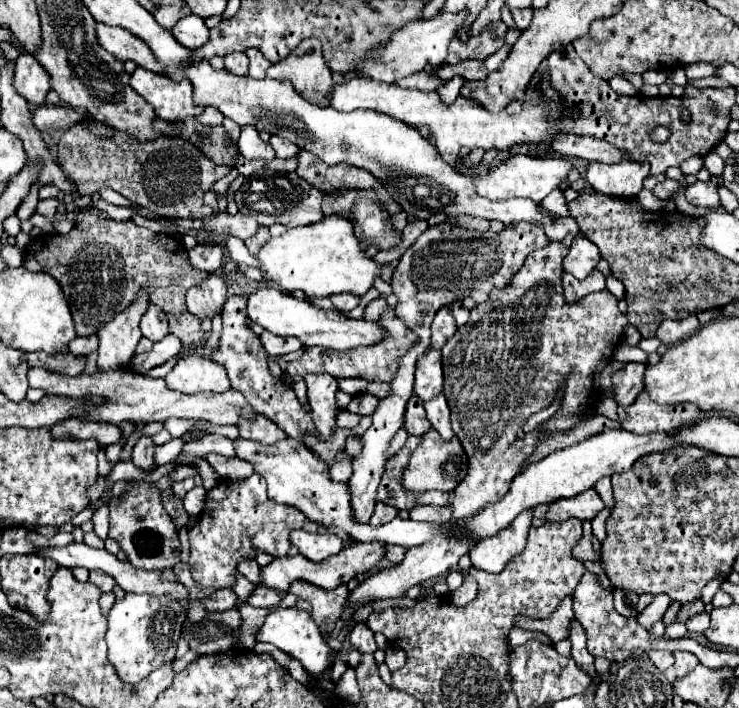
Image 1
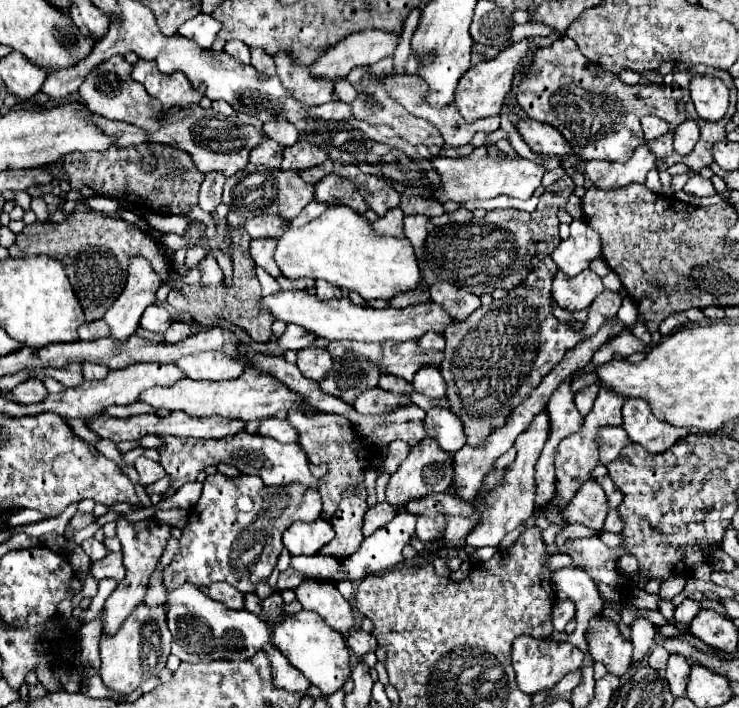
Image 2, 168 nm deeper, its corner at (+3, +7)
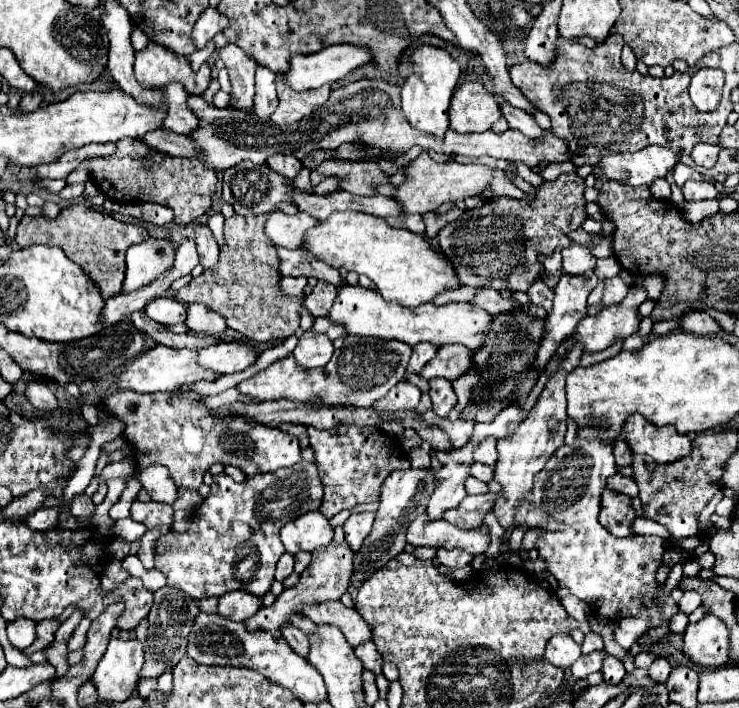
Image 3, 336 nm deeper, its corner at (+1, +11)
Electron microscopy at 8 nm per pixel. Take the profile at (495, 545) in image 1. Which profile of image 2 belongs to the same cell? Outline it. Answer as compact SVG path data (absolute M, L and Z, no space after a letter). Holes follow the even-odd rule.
M542 412L540 416L536 416L530 424L530 428L526 432L522 432L522 436L518 436L516 440L516 450L518 456L516 460L506 468L506 478L500 486L494 488L494 492L488 496L488 508L482 514L480 524L474 528L474 532L470 532L470 536L466 536L466 544L472 548L480 548L480 546L494 546L500 548L500 542L506 538L506 534L510 534L512 530L516 530L518 526L526 524L526 520L532 516L534 512L534 496L536 496L536 482L534 482L534 466L536 460L544 448L544 442L548 438L548 416L546 412Z

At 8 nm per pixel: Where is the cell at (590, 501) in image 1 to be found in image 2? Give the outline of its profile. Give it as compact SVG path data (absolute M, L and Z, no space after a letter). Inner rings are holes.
M586 482L574 494L574 500L562 508L562 518L570 524L584 524L602 530L606 520L606 494L596 482Z

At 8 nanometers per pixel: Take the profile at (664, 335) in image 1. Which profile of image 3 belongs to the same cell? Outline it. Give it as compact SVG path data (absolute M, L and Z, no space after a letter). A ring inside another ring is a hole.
M694 310L682 316L682 330L692 332L692 334L718 334L722 328L706 312Z

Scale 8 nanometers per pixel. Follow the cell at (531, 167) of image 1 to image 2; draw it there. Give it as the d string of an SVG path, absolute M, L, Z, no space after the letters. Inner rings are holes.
M486 154L480 160L474 160L470 156L462 158L434 158L434 166L438 168L444 192L440 194L440 202L454 200L454 202L466 202L466 200L476 200L476 198L494 198L500 194L514 196L520 200L528 200L534 190L542 184L542 176L546 168L542 164L536 164L528 158L508 158L508 156L496 156L496 154Z

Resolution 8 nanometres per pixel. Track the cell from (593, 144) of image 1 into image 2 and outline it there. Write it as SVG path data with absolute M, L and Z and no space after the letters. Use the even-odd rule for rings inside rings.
M528 118L518 124L518 132L520 132L522 140L530 146L530 150L536 154L544 154L544 156L574 154L570 144L566 144L566 138L550 124L542 124L542 122Z

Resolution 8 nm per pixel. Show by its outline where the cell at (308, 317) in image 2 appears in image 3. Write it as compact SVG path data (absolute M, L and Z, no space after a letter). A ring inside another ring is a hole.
M348 284L338 290L338 298L328 316L344 324L348 334L354 336L374 336L386 340L396 338L410 346L416 346L420 342L430 342L434 346L456 342L456 344L464 344L470 350L476 350L480 344L484 344L484 336L492 322L492 316L486 310L468 302L452 302L444 306L434 306L428 302L416 308L406 308L400 304L386 302L376 290L362 286L348 286Z

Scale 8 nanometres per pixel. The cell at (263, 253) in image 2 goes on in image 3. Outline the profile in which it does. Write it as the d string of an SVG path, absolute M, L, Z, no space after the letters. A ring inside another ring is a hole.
M278 248L278 256L282 276L314 276L318 280L328 280L328 284L336 284L336 288L344 286L340 272L336 268L328 268L322 260L312 260L312 256L304 256L304 252L288 248Z

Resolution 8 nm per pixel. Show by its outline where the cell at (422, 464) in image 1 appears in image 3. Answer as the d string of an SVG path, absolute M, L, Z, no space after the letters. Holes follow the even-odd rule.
M396 470L392 472L384 484L380 494L380 506L376 510L376 520L372 526L372 532L366 536L362 548L354 554L354 576L368 578L372 572L378 572L378 568L384 568L388 560L398 556L406 546L406 532L408 524L426 512L426 504L434 492L434 472L432 470Z

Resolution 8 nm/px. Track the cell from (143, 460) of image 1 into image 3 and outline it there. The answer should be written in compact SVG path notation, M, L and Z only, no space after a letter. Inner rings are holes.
M150 466L144 472L138 474L142 486L146 488L146 492L150 494L150 498L154 502L162 502L162 504L174 504L178 498L178 488L168 472L168 468L164 466Z

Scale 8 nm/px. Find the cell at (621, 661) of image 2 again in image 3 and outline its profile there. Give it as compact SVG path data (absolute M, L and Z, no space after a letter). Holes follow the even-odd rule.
M608 656L604 660L602 674L604 674L604 682L608 682L608 684L620 684L622 678L624 678L624 674L626 674L626 670L624 670L624 664L618 658Z

